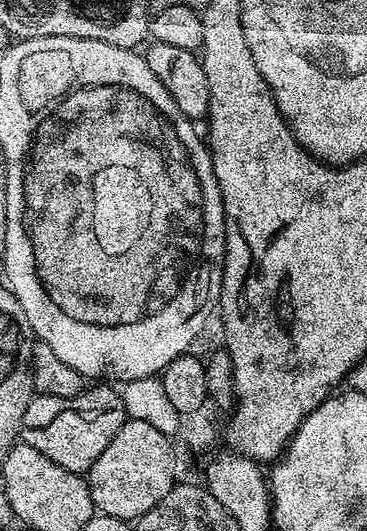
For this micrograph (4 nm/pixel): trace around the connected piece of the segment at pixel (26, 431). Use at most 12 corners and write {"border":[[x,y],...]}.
{"border":[[105,383],[34,396],[20,440],[88,474],[127,420]]}

